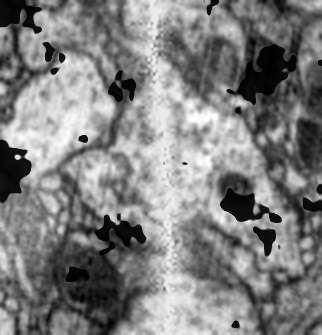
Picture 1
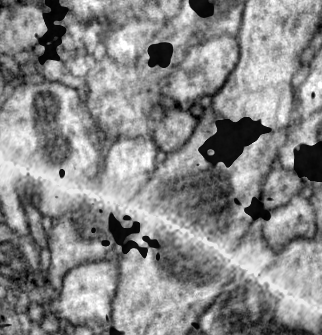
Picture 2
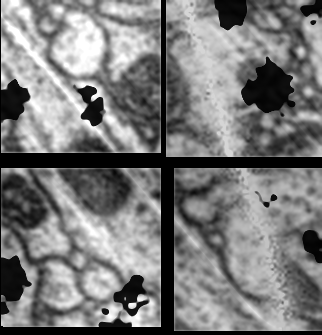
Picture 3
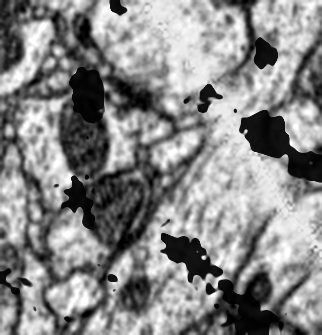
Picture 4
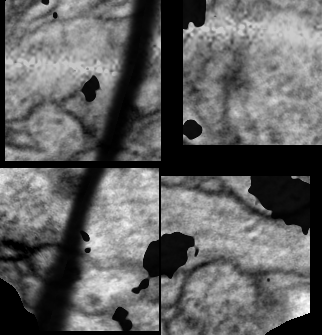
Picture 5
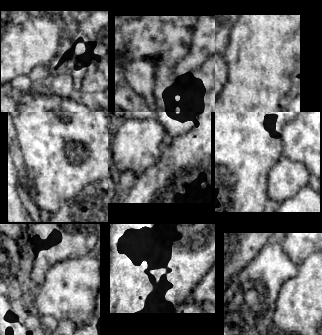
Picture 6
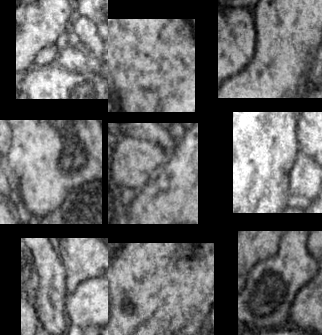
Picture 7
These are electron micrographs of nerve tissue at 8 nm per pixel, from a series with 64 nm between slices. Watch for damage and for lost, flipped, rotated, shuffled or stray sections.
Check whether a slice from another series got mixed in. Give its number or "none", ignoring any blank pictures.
1

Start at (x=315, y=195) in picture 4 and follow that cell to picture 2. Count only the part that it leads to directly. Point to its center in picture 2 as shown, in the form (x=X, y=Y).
(x=278, y=232)

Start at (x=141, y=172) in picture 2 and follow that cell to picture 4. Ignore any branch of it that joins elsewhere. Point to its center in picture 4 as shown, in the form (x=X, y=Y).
(x=164, y=156)

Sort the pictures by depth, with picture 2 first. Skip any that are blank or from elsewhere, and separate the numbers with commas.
2, 6, 3, 7, 5, 4

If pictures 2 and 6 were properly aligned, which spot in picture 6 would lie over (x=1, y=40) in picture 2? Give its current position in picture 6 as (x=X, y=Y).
(x=12, y=57)

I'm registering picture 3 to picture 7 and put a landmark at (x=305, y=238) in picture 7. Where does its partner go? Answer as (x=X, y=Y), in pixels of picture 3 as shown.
(x=63, y=263)

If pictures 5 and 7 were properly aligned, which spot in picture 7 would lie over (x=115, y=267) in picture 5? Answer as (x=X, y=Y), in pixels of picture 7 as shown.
(x=279, y=242)

